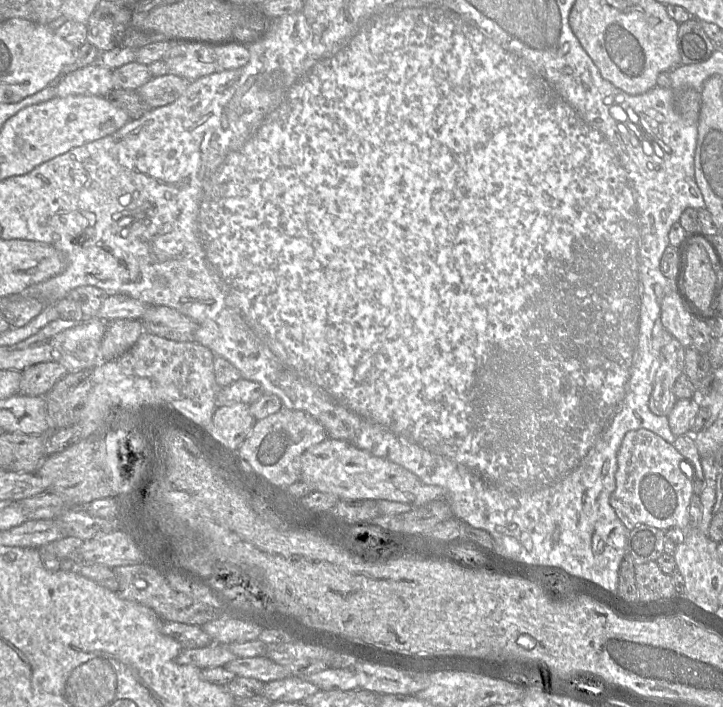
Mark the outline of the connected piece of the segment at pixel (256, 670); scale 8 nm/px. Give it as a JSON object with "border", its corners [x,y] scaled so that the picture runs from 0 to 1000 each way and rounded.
{"border":[[[369,928],[325,931],[308,943],[326,956],[351,959],[364,966],[390,962],[401,956],[400,948],[378,936]]]}

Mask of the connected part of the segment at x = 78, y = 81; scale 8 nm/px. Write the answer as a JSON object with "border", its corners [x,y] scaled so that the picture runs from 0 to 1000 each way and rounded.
{"border":[[[124,91],[87,107],[77,122],[77,137],[95,134],[149,136],[156,126],[155,102]]]}

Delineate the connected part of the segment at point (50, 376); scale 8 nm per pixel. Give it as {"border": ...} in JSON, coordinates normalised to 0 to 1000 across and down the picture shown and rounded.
{"border":[[[57,512],[30,525],[26,556],[39,560],[61,560],[94,526],[80,512]]]}

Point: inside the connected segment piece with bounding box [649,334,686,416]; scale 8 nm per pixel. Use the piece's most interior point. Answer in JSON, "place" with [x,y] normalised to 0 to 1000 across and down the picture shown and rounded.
{"place":[929,504]}

